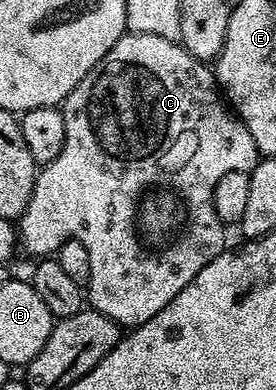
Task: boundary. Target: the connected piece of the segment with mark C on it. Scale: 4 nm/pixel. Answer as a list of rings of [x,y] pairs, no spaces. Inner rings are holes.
[[[125,33],[109,52],[107,59],[103,70],[96,76],[97,84],[93,87],[89,104],[82,111],[66,118],[65,144],[60,155],[56,155],[40,168],[29,207],[19,220],[19,239],[23,247],[25,243],[26,249],[37,255],[36,257],[52,256],[68,239],[83,241],[83,245],[87,245],[87,253],[91,253],[91,277],[87,284],[90,306],[122,328],[136,329],[154,319],[167,305],[171,305],[171,301],[175,301],[175,297],[179,297],[179,293],[183,293],[183,289],[193,283],[193,279],[205,265],[226,250],[227,227],[217,216],[213,204],[215,185],[219,185],[219,179],[227,173],[252,171],[253,166],[259,162],[259,156],[255,141],[251,141],[251,133],[247,133],[247,125],[243,125],[243,121],[237,118],[223,98],[214,72],[210,68],[208,71],[205,68],[208,66],[186,51],[180,42],[164,40],[163,37],[155,35]]]

